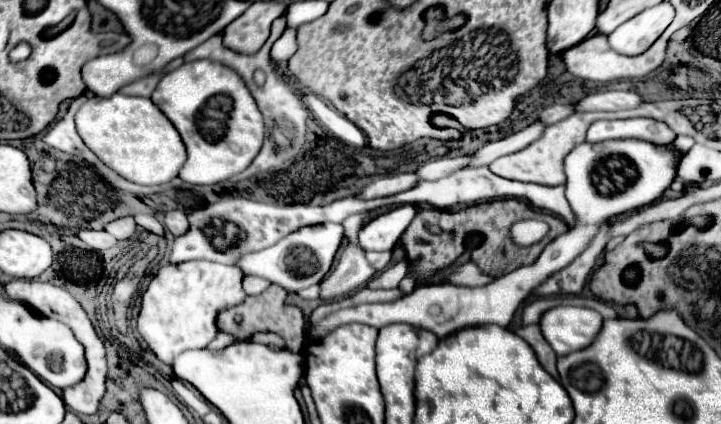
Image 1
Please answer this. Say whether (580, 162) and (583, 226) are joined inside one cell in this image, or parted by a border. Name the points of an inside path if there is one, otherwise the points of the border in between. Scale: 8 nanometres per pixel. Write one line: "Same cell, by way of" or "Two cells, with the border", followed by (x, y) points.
Same cell, by way of (581, 194)

